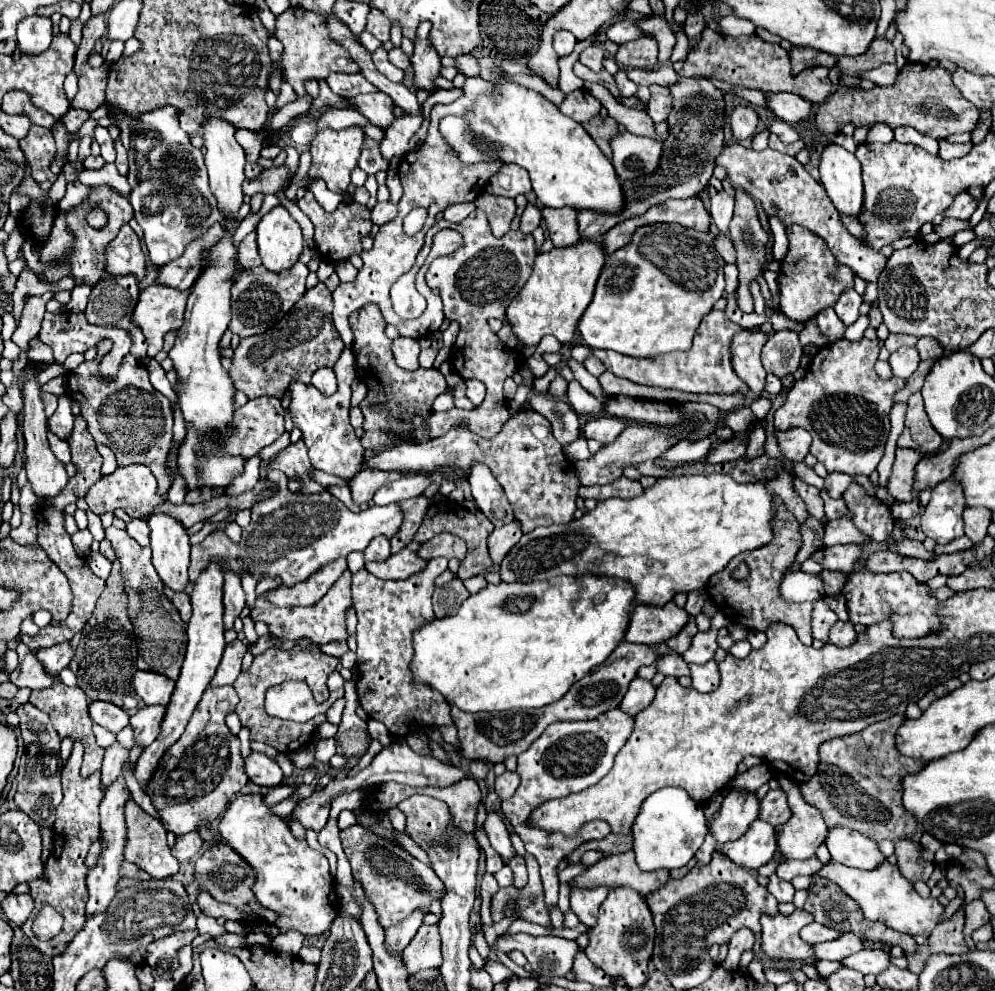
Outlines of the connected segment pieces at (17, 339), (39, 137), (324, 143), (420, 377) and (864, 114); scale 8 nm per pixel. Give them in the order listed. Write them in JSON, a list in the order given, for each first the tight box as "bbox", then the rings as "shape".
[{"bbox":[12,292,54,378],"shape":[[[46,292],[42,296],[30,296],[26,300],[26,306],[24,306],[24,312],[22,312],[22,318],[20,318],[20,326],[12,334],[12,342],[20,348],[20,358],[16,358],[16,362],[12,362],[14,378],[18,378],[20,370],[26,366],[26,360],[28,360],[28,354],[26,354],[28,352],[28,342],[38,336],[40,324],[42,324],[42,316],[46,312],[46,302],[51,298],[54,298],[54,294]]]},{"bbox":[20,126,56,182],"shape":[[[32,126],[28,136],[24,140],[20,140],[20,148],[26,154],[30,166],[32,166],[32,178],[36,182],[52,182],[56,180],[56,176],[52,174],[50,166],[56,154],[56,144],[54,144],[54,136],[50,130],[42,128],[42,126]]]},{"bbox":[296,126,364,194],"shape":[[[352,126],[352,128],[344,128],[344,130],[326,128],[324,132],[318,132],[312,140],[312,146],[310,146],[312,166],[308,170],[308,176],[304,180],[296,182],[296,186],[298,188],[308,188],[310,182],[324,180],[332,192],[344,194],[348,184],[350,184],[350,172],[352,172],[352,168],[356,166],[356,162],[360,158],[362,144],[364,144],[364,130],[360,126]]]},{"bbox":[350,304,448,450],"shape":[[[368,304],[368,306],[362,306],[360,310],[352,312],[350,326],[356,336],[352,352],[356,356],[358,378],[368,386],[368,396],[360,404],[362,412],[364,412],[362,446],[370,448],[370,450],[378,450],[378,448],[400,444],[398,438],[392,438],[386,434],[386,428],[408,430],[416,436],[418,442],[424,442],[426,440],[426,434],[422,432],[424,420],[430,416],[432,402],[436,400],[436,396],[442,394],[448,386],[444,376],[434,368],[430,368],[430,370],[418,368],[418,372],[406,372],[394,362],[392,340],[384,334],[386,322],[376,304]]]},{"bbox":[814,62,978,140],"shape":[[[908,62],[900,72],[898,72],[898,80],[890,86],[890,88],[882,88],[882,86],[874,86],[868,92],[834,92],[832,96],[828,96],[814,114],[814,128],[818,128],[818,132],[840,132],[844,124],[852,122],[854,126],[868,126],[872,128],[876,122],[884,122],[890,128],[898,128],[898,126],[912,126],[918,132],[924,132],[936,140],[946,138],[950,134],[958,134],[958,132],[972,132],[976,128],[978,122],[978,110],[976,106],[972,106],[972,102],[968,102],[960,90],[956,90],[950,74],[946,70],[942,70],[940,66],[920,66],[914,62]]]}]

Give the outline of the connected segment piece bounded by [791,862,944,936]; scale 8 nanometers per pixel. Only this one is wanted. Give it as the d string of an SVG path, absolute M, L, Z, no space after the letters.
M830 862L820 872L812 876L796 877L791 881L791 884L796 891L807 889L814 876L826 876L828 880L838 884L850 898L854 898L860 904L860 908L864 912L864 918L882 922L882 924L886 924L886 926L890 926L890 928L894 928L898 932L910 934L910 936L914 936L914 934L930 936L930 932L940 922L940 916L944 912L944 906L934 896L928 896L928 898L918 896L918 892L912 886L912 882L906 880L900 874L898 866L894 866L890 862L884 862L876 870L870 870L870 872Z

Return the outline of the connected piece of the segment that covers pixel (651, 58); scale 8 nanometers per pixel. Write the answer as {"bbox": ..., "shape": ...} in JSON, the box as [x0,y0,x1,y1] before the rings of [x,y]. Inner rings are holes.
{"bbox":[616,38,658,68],"shape":[[[654,38],[626,42],[616,52],[616,62],[626,68],[656,68],[658,66],[658,46]]]}

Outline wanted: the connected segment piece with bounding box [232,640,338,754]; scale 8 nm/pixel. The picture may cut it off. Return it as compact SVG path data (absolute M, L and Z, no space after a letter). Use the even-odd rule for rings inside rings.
M300 640L298 646L294 646L292 650L266 650L262 654L254 656L252 666L246 672L242 672L236 678L236 682L232 684L236 688L236 692L238 692L238 698L240 698L234 712L240 716L242 726L246 726L250 730L250 740L270 744L282 754L292 754L298 748L306 746L314 738L316 728L326 720L326 716L318 714L318 716L314 716L312 720L308 720L304 724L296 724L296 722L280 720L280 718L274 718L274 716L266 716L264 694L266 694L266 690L270 686L282 684L286 680L302 680L302 682L306 682L310 686L316 702L324 702L328 698L326 680L328 680L328 674L332 674L334 670L338 670L338 658L322 654L320 648L310 644L308 640Z

